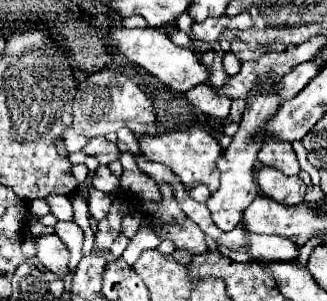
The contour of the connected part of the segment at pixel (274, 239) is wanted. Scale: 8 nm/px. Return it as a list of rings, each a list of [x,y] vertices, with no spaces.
[[[240,224],[232,232],[224,232],[216,244],[218,250],[234,262],[290,262],[300,250],[300,246],[286,236],[248,234]]]

